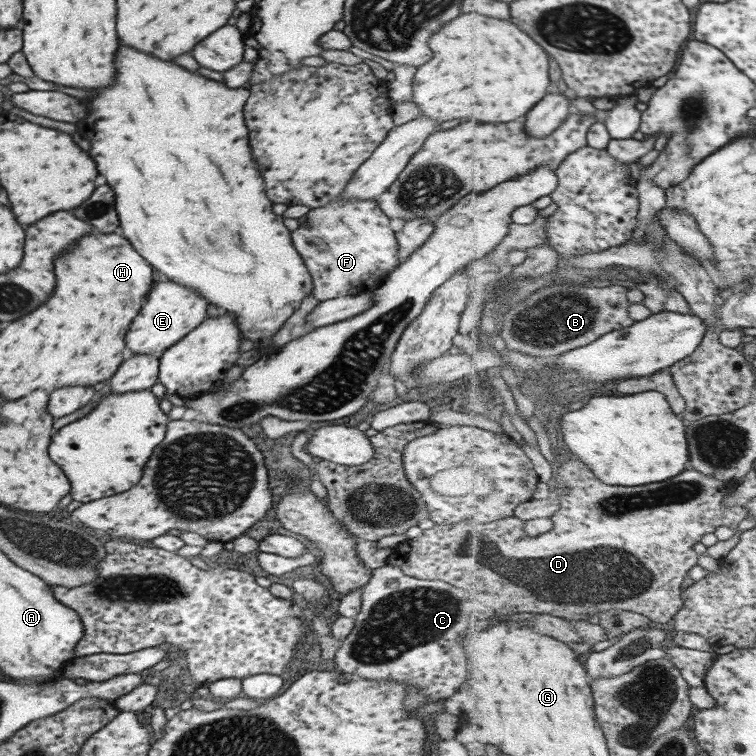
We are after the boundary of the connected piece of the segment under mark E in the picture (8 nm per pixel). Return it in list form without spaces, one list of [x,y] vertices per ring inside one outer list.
[[[169,280],[153,282],[150,290],[145,306],[129,324],[129,330],[125,334],[125,348],[129,348],[132,354],[151,354],[158,359],[165,348],[181,340],[185,334],[204,321],[208,304],[199,294]]]

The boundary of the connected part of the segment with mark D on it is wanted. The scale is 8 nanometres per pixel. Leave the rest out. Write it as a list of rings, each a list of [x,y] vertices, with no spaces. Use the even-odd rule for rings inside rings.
[[[577,458],[563,461],[559,466],[556,475],[556,492],[560,491],[557,497],[561,498],[561,507],[555,511],[552,516],[555,527],[551,531],[531,538],[525,532],[525,521],[514,516],[501,519],[495,523],[460,523],[460,524],[434,524],[429,529],[422,530],[420,536],[406,539],[397,544],[391,549],[386,564],[393,565],[403,574],[422,580],[436,580],[443,581],[455,588],[463,589],[464,591],[473,595],[481,604],[480,611],[489,617],[490,614],[494,616],[508,616],[508,615],[528,615],[534,613],[551,614],[556,617],[567,619],[571,622],[577,620],[596,620],[599,612],[608,607],[617,607],[621,610],[631,611],[647,616],[653,622],[667,624],[676,617],[676,614],[684,608],[684,589],[688,585],[689,570],[697,566],[697,556],[693,553],[693,546],[697,542],[701,542],[701,538],[705,534],[715,532],[719,526],[727,526],[733,530],[739,528],[739,524],[747,518],[749,511],[745,505],[737,505],[735,507],[727,507],[725,505],[725,498],[729,498],[733,494],[737,482],[735,481],[721,481],[717,477],[707,475],[703,471],[693,469],[691,467],[685,469],[685,474],[681,473],[679,476],[670,478],[663,482],[654,482],[648,485],[641,486],[623,486],[610,485],[604,483],[601,479],[596,477],[596,474],[583,462]]]

